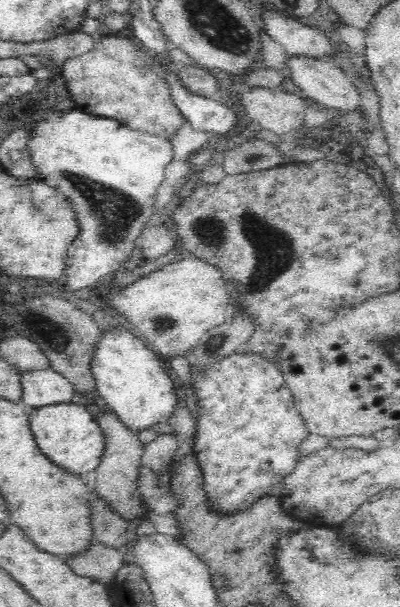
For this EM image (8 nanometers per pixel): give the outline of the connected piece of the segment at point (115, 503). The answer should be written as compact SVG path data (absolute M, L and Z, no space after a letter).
M103 409L96 416L97 423L103 430L106 450L100 464L96 468L96 481L94 494L104 499L109 508L114 513L120 515L128 522L136 523L139 526L140 518L149 518L151 511L146 508L146 504L142 501L140 492L137 492L139 484L137 483L142 468L142 455L144 453L144 445L138 439L136 433L132 432L116 415Z

